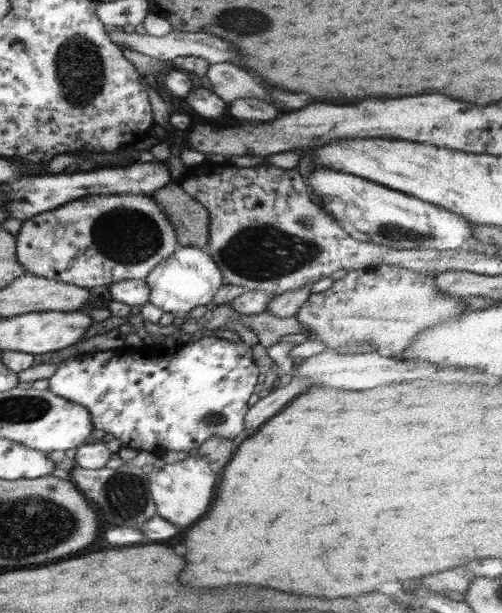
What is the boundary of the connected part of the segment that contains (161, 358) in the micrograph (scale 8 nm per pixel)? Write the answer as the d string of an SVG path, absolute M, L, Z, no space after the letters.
M200 335L187 346L165 353L152 353L147 349L129 350L123 346L111 352L79 354L61 362L47 382L48 391L52 394L85 406L95 430L113 434L125 448L162 455L168 450L190 453L213 435L237 438L244 430L245 416L250 407L247 401L254 394L259 375L251 346L223 337Z

